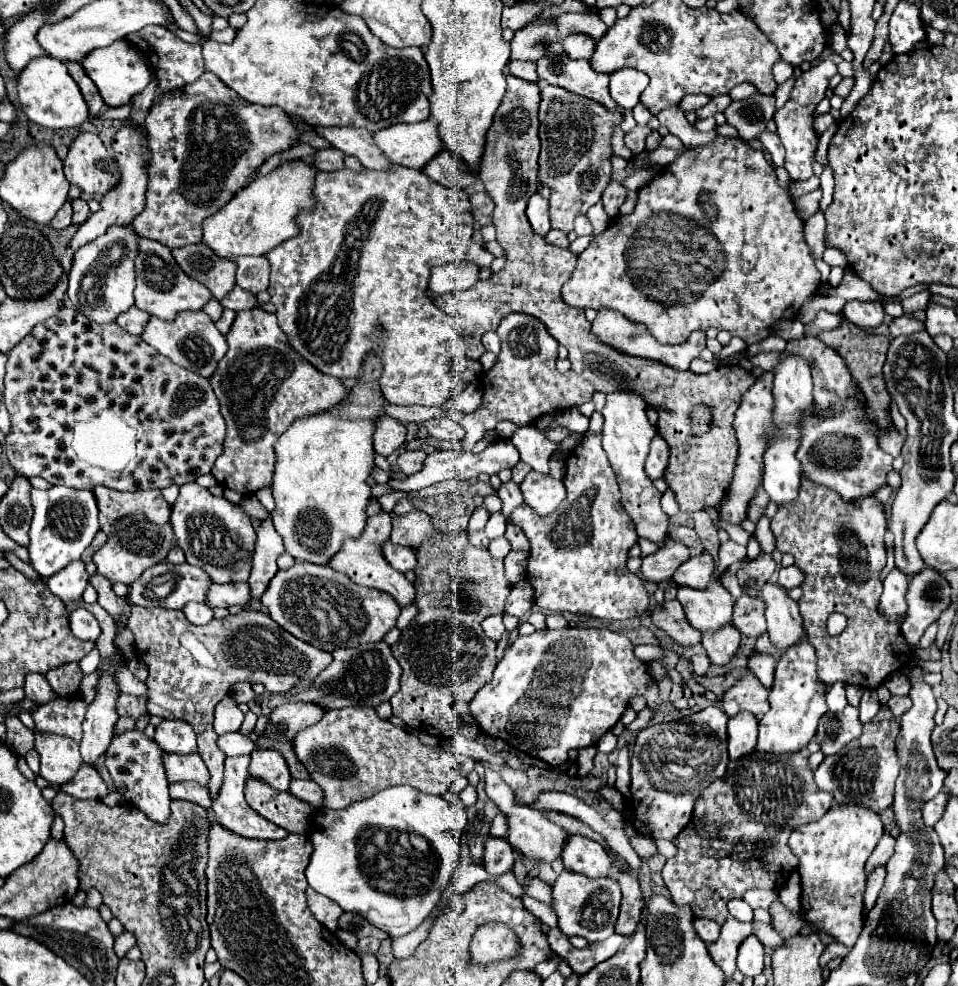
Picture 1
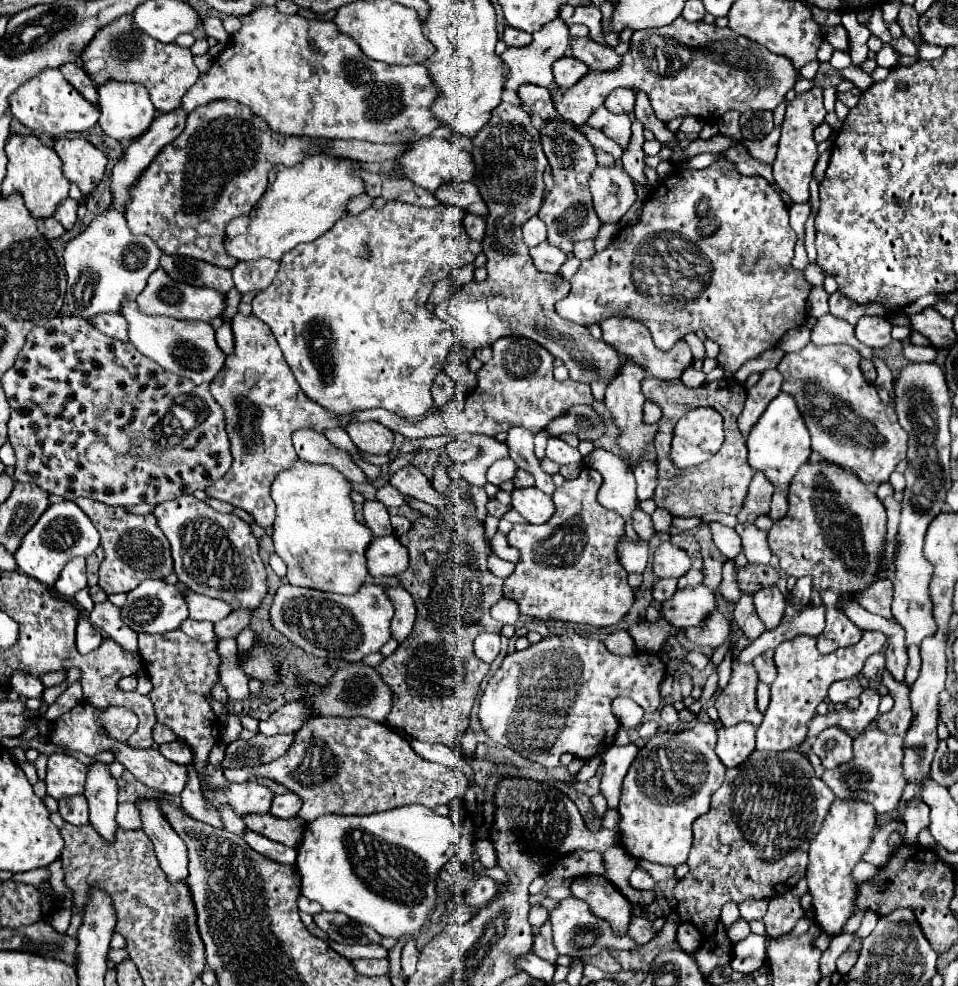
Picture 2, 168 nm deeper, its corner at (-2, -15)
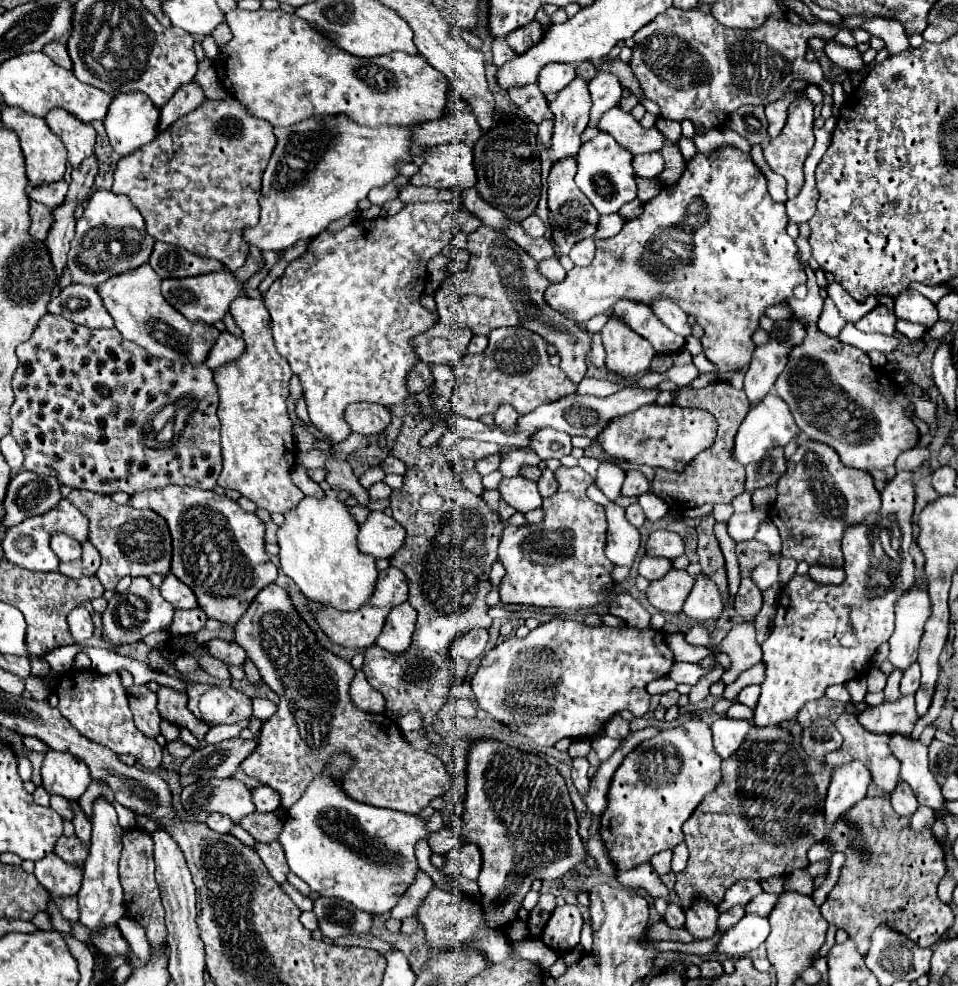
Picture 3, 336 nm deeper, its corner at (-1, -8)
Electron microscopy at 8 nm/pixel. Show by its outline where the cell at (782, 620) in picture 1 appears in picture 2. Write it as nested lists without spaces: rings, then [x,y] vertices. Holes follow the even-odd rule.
[[[765,587],[761,591],[757,591],[753,595],[755,599],[755,609],[757,609],[757,615],[759,619],[763,621],[763,625],[771,631],[771,629],[777,629],[779,623],[783,621],[783,613],[785,613],[785,595],[775,587]]]

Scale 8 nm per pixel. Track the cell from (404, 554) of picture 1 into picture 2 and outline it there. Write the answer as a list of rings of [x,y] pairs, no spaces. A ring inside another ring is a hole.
[[[395,535],[373,539],[367,547],[367,569],[371,577],[397,577],[407,567],[407,549]]]

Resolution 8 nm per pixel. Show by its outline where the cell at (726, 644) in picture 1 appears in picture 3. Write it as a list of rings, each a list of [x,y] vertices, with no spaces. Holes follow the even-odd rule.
[[[702,574],[694,576],[692,592],[684,602],[684,614],[694,622],[708,622],[708,620],[718,620],[720,612],[722,612],[722,596],[714,580]]]

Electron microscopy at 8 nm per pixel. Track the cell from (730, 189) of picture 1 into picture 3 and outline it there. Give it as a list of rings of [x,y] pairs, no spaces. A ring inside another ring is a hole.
[[[722,146],[710,154],[696,154],[690,162],[686,162],[686,170],[684,174],[680,176],[678,184],[674,188],[664,188],[656,198],[652,198],[650,202],[644,204],[644,212],[640,218],[634,218],[634,220],[628,220],[624,224],[624,228],[612,236],[612,238],[606,238],[606,240],[596,240],[596,258],[592,260],[590,266],[574,266],[564,282],[560,284],[552,284],[546,288],[544,292],[544,300],[546,304],[568,316],[570,320],[574,322],[588,322],[592,316],[596,314],[604,314],[608,310],[612,310],[612,304],[616,304],[618,300],[622,298],[628,298],[628,300],[636,300],[636,302],[644,302],[648,304],[652,298],[668,298],[672,302],[676,302],[686,314],[692,314],[696,318],[696,322],[704,328],[704,336],[702,336],[702,346],[704,346],[704,354],[710,362],[714,362],[718,366],[718,372],[730,372],[730,370],[738,370],[738,368],[746,368],[750,364],[750,358],[752,358],[752,352],[754,352],[754,342],[752,342],[752,334],[754,330],[758,328],[758,320],[764,316],[764,312],[768,310],[768,306],[772,304],[780,304],[784,302],[784,298],[792,296],[792,288],[798,286],[798,284],[806,284],[806,274],[804,274],[804,268],[802,264],[798,262],[796,254],[798,254],[798,246],[796,242],[786,234],[786,224],[788,224],[788,216],[786,216],[786,208],[784,204],[778,204],[770,198],[768,194],[768,188],[766,188],[766,176],[756,168],[756,164],[752,162],[752,158],[744,152],[740,152],[738,148],[734,146]]]

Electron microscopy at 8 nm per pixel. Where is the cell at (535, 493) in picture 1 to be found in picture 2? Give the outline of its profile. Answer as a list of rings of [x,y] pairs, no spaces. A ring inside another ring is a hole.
[[[537,487],[529,489],[515,489],[511,493],[513,509],[519,511],[529,523],[541,525],[553,517],[553,499],[539,491]]]

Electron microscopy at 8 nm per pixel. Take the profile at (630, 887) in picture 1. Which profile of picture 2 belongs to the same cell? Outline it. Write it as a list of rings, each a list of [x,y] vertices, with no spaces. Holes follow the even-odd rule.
[[[631,915],[627,935],[629,935],[637,945],[643,945],[643,943],[651,941],[651,939],[653,939],[651,921],[649,921],[649,919],[645,919],[645,917],[641,917],[641,915]]]

